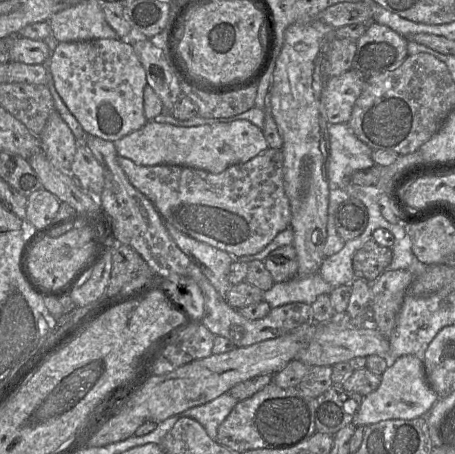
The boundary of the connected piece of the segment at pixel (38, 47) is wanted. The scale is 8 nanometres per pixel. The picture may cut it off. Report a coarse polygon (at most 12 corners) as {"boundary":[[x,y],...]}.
{"boundary":[[20,36],[8,39],[10,61],[42,64],[51,43]]}

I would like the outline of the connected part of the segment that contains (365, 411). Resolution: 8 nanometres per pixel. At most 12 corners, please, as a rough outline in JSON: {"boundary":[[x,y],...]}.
{"boundary":[[402,356],[352,423],[425,417],[438,399],[423,362]]}

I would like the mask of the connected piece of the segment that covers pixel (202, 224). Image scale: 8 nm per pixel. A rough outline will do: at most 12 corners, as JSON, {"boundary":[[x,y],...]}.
{"boundary":[[281,149],[219,174],[138,165],[165,223],[232,257],[290,227]]}

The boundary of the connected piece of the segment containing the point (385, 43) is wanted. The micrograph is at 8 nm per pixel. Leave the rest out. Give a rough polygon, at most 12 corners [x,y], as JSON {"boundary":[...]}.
{"boundary":[[373,21],[352,69],[364,80],[396,69],[407,39]]}

